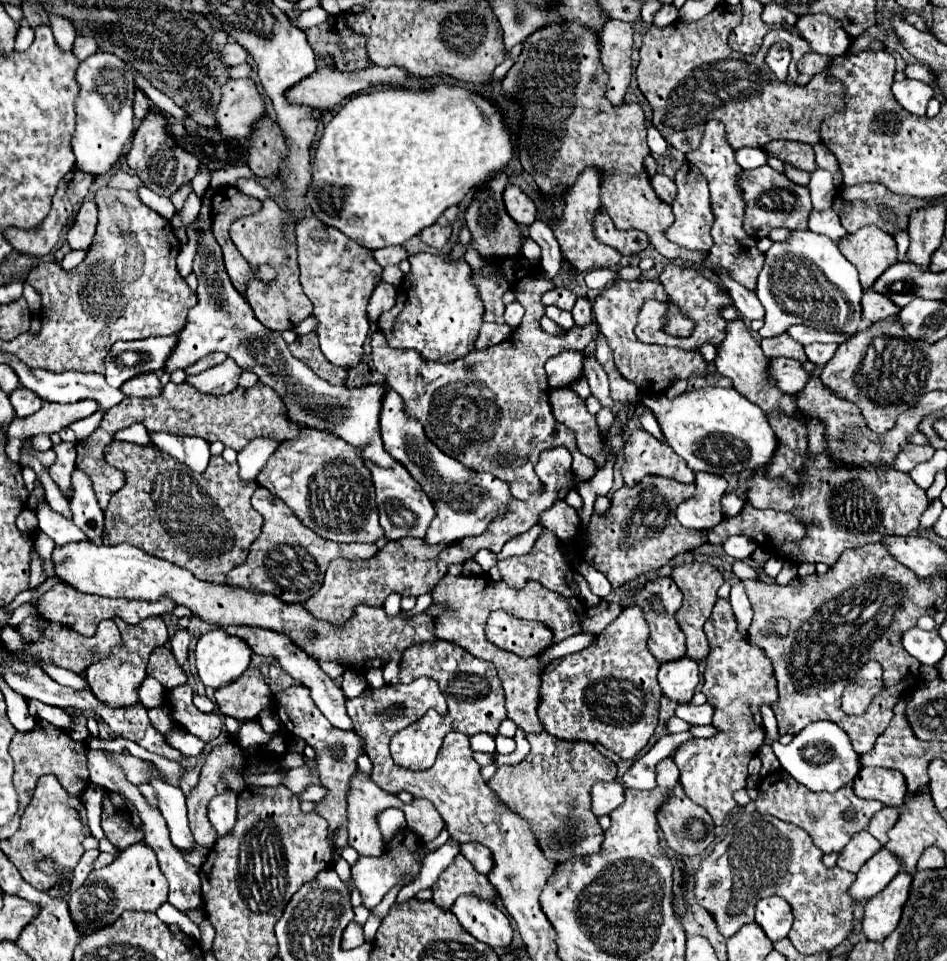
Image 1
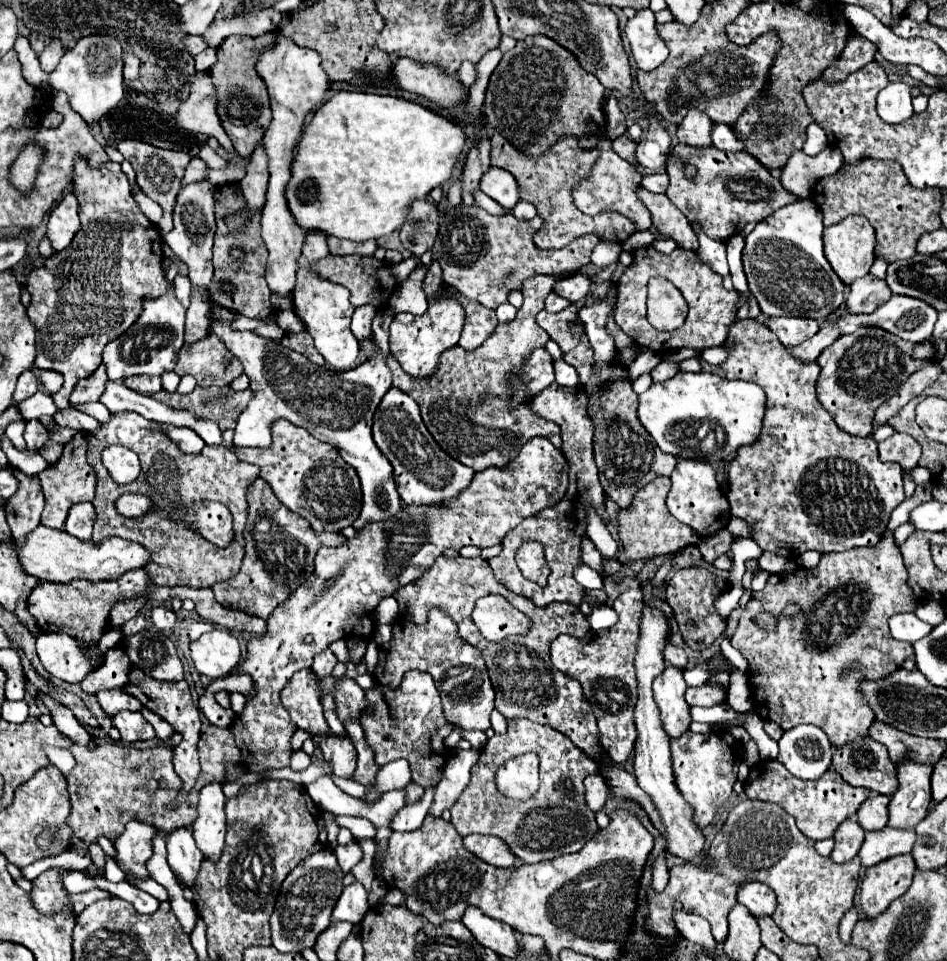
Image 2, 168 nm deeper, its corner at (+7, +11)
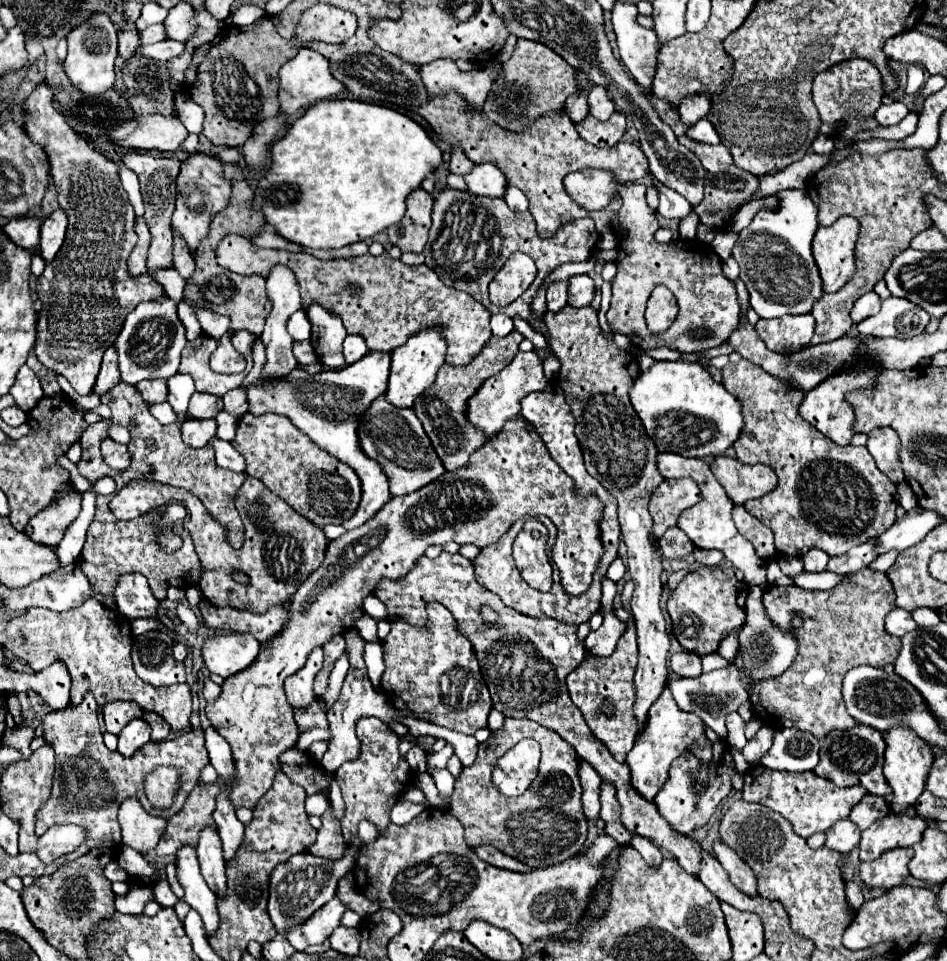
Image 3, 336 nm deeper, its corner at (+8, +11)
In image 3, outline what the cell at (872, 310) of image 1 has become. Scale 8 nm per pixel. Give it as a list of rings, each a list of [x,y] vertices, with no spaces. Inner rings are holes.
[[[874,291],[864,293],[852,307],[852,313],[850,313],[852,321],[860,323],[862,319],[866,319],[870,315],[876,315],[880,311],[880,303],[882,303],[882,299],[880,299],[878,293],[874,293]]]

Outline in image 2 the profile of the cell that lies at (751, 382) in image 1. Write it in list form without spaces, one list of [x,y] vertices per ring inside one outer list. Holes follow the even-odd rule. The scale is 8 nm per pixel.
[[[755,319],[737,321],[729,329],[727,341],[735,343],[733,347],[727,347],[729,359],[721,365],[727,379],[757,383],[767,395],[763,429],[757,443],[741,447],[735,461],[729,463],[727,499],[731,515],[743,517],[753,527],[753,539],[761,549],[785,559],[797,559],[809,549],[819,553],[837,553],[853,547],[873,547],[869,543],[881,539],[889,515],[905,499],[901,467],[897,463],[881,463],[877,457],[877,443],[871,437],[853,437],[835,425],[815,395],[815,381],[819,375],[817,363],[803,363],[789,355],[777,335],[773,335],[765,325]]]

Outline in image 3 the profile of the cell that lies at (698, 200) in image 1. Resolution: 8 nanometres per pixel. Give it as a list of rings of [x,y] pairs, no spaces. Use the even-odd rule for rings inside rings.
[[[686,135],[678,137],[678,143],[686,145],[704,165],[706,169],[706,185],[704,185],[704,199],[702,203],[698,203],[694,207],[694,213],[700,217],[700,223],[710,227],[710,229],[716,229],[716,231],[728,231],[730,229],[730,223],[732,223],[732,217],[734,213],[744,205],[748,203],[754,193],[758,193],[758,187],[760,187],[760,177],[736,167],[732,163],[732,153],[724,147],[724,145],[706,145],[706,143],[700,143],[700,141],[694,141]]]

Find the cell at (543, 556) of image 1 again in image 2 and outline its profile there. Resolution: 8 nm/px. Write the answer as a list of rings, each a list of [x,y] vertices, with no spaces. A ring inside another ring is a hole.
[[[551,383],[545,391],[541,391],[539,395],[535,395],[531,399],[531,407],[533,407],[535,415],[549,419],[561,427],[563,455],[569,463],[569,489],[567,489],[565,499],[561,499],[561,503],[557,503],[555,507],[549,507],[533,517],[527,517],[515,529],[511,529],[501,543],[503,545],[501,553],[497,557],[489,559],[489,567],[493,569],[493,575],[499,583],[503,583],[515,595],[523,595],[523,597],[531,599],[537,607],[547,607],[549,603],[555,603],[555,601],[573,603],[575,607],[579,607],[583,603],[583,597],[587,595],[587,589],[575,581],[573,571],[577,565],[583,563],[581,539],[587,535],[587,511],[595,509],[597,515],[603,519],[603,523],[609,525],[609,515],[605,513],[605,493],[599,483],[599,471],[593,461],[593,423],[587,415],[587,393],[583,391],[581,385],[561,387],[557,383]],[[525,541],[541,541],[545,547],[545,559],[551,567],[549,583],[545,587],[539,587],[539,585],[527,581],[521,575],[521,571],[517,569],[515,551]]]

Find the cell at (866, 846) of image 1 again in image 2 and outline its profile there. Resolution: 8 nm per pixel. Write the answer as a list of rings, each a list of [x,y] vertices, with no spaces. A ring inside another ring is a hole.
[[[845,819],[833,835],[835,847],[831,851],[831,859],[835,859],[837,863],[851,861],[863,845],[863,835],[865,831],[861,829],[861,825],[855,819]]]

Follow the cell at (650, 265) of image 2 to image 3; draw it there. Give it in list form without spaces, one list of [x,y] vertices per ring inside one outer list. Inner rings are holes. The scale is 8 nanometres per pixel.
[[[582,169],[570,173],[564,179],[566,193],[576,205],[586,211],[600,211],[610,205],[610,199],[622,197],[624,205],[618,211],[620,233],[618,233],[618,273],[612,283],[612,301],[606,313],[612,331],[626,335],[638,351],[652,351],[658,347],[676,349],[680,353],[706,351],[722,345],[740,321],[740,303],[736,287],[722,275],[722,259],[714,253],[708,243],[676,239],[672,243],[658,243],[654,233],[658,231],[656,213],[646,203],[646,187],[642,183],[618,183],[612,171],[604,169]],[[656,285],[666,285],[678,299],[680,313],[676,323],[664,333],[652,333],[644,321],[646,297]],[[694,331],[706,331],[708,337],[696,337]]]

